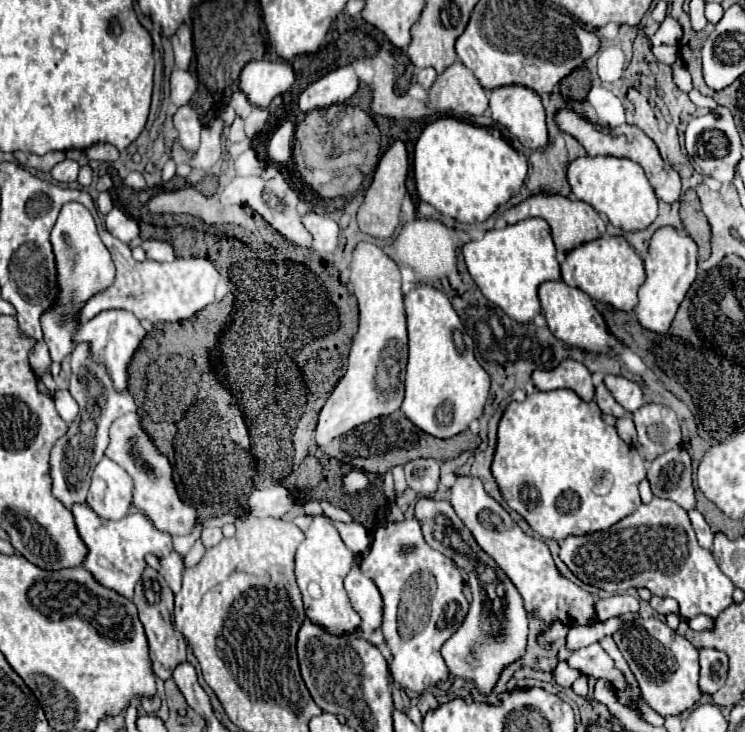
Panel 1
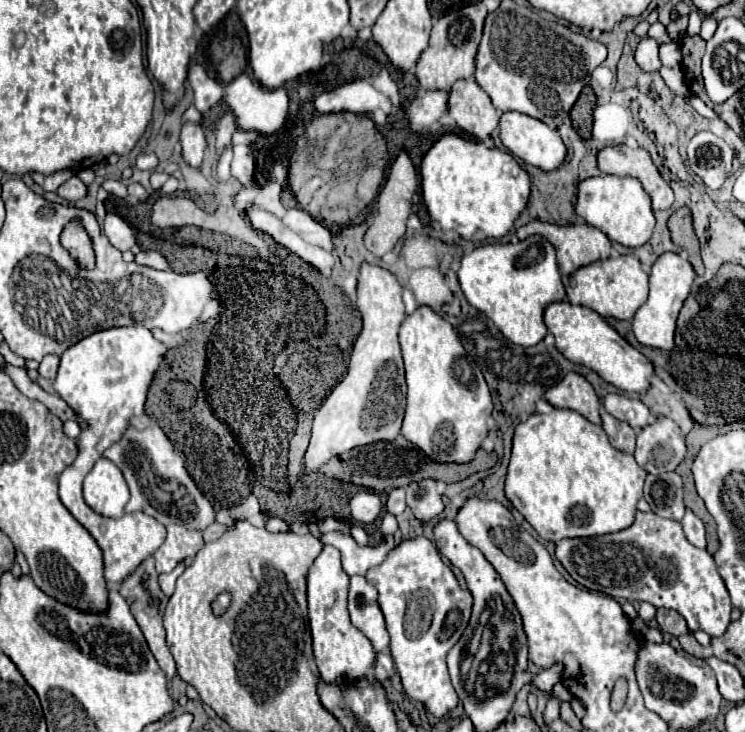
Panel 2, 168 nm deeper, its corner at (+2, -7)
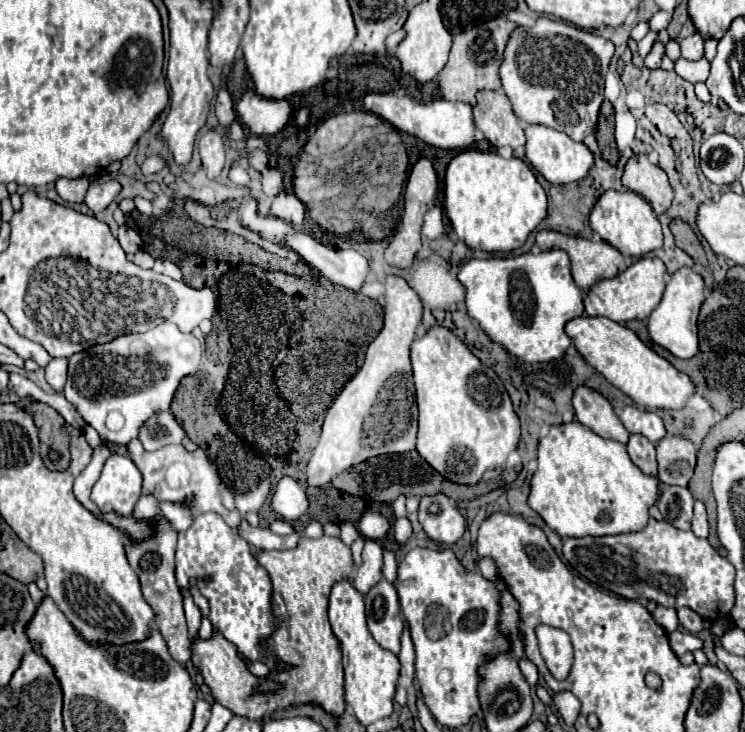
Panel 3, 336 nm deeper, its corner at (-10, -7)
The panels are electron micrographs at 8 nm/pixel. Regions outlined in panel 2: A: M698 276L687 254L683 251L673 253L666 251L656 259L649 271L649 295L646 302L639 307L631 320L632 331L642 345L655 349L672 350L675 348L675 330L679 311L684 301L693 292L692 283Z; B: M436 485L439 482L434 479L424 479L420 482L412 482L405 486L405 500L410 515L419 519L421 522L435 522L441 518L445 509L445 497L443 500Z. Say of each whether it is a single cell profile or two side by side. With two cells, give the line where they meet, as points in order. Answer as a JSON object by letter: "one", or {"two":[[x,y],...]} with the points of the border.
{"A":"one","B":"one"}

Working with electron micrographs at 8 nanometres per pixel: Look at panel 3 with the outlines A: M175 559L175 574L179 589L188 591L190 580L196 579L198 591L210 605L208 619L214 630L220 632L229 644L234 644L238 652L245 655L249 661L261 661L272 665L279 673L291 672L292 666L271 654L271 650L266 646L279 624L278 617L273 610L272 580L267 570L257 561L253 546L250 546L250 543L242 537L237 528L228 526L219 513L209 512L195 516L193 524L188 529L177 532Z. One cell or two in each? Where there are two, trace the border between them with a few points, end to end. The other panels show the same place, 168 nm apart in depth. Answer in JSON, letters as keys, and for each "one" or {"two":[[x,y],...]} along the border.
{"A":"one"}

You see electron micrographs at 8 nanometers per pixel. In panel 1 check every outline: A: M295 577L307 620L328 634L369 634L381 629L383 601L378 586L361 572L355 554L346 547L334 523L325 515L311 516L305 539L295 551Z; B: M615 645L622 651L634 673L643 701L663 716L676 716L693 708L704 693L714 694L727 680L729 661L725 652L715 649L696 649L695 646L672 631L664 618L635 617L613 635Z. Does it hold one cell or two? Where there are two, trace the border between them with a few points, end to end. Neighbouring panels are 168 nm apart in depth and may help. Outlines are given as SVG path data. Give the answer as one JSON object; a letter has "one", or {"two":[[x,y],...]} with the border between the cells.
{"A":{"two":[[357,561],[343,579],[343,585],[351,607],[361,619],[360,629],[362,631]]},"B":{"two":[[699,649],[698,687],[703,693]]}}

